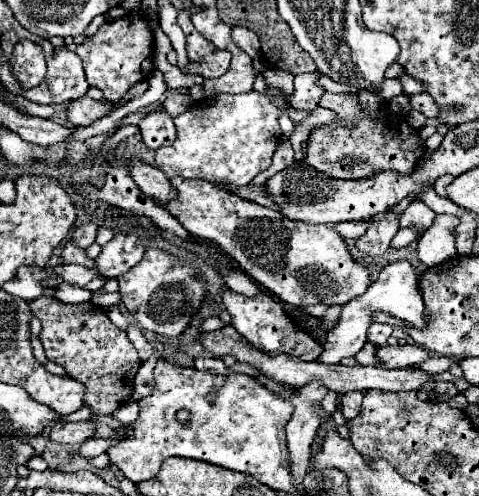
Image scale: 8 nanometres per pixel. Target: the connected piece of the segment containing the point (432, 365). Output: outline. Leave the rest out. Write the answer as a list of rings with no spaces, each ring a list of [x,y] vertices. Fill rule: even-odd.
[[[436,356],[436,358],[428,358],[420,364],[414,364],[416,368],[424,370],[424,372],[430,372],[430,374],[438,374],[449,370],[449,368],[454,364],[454,360],[448,360],[448,358]]]

